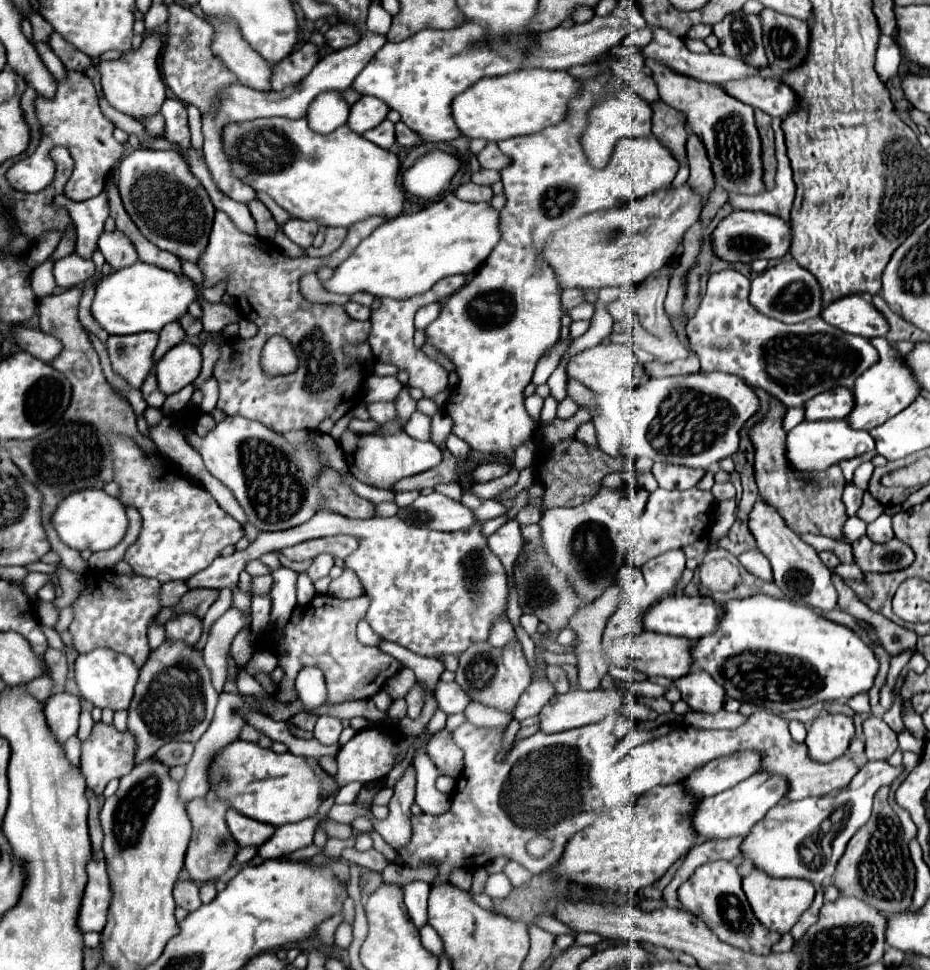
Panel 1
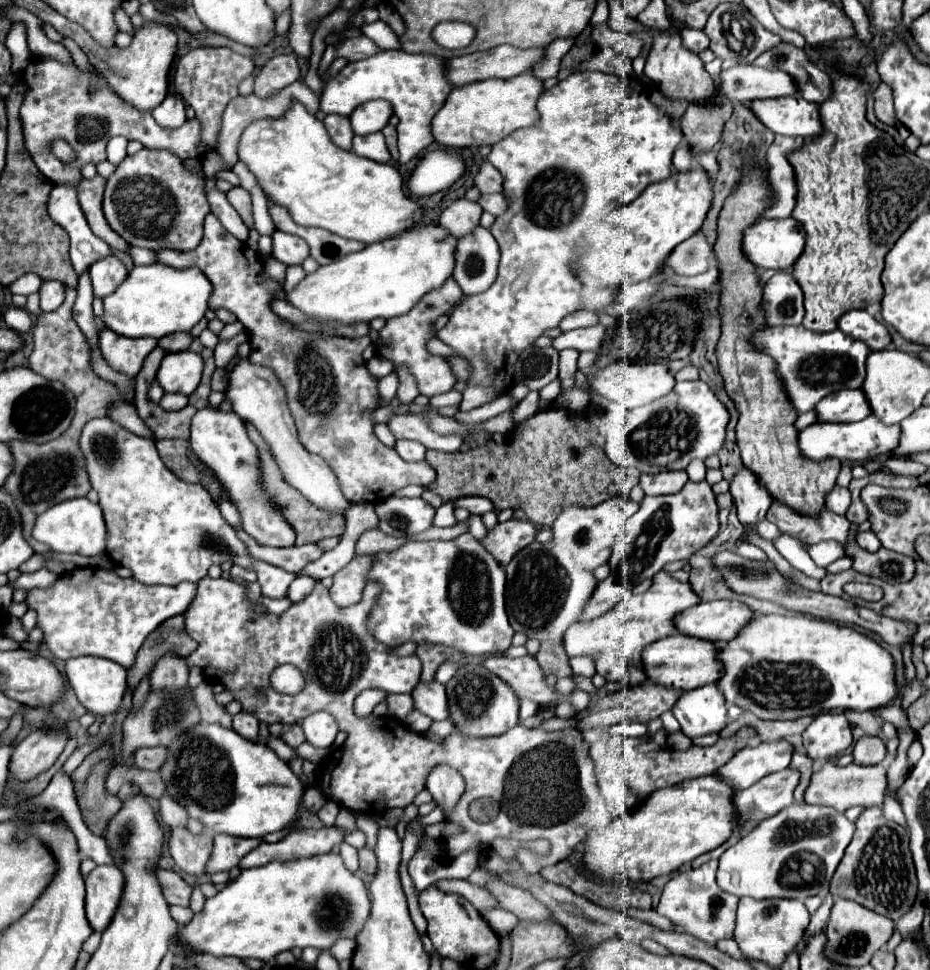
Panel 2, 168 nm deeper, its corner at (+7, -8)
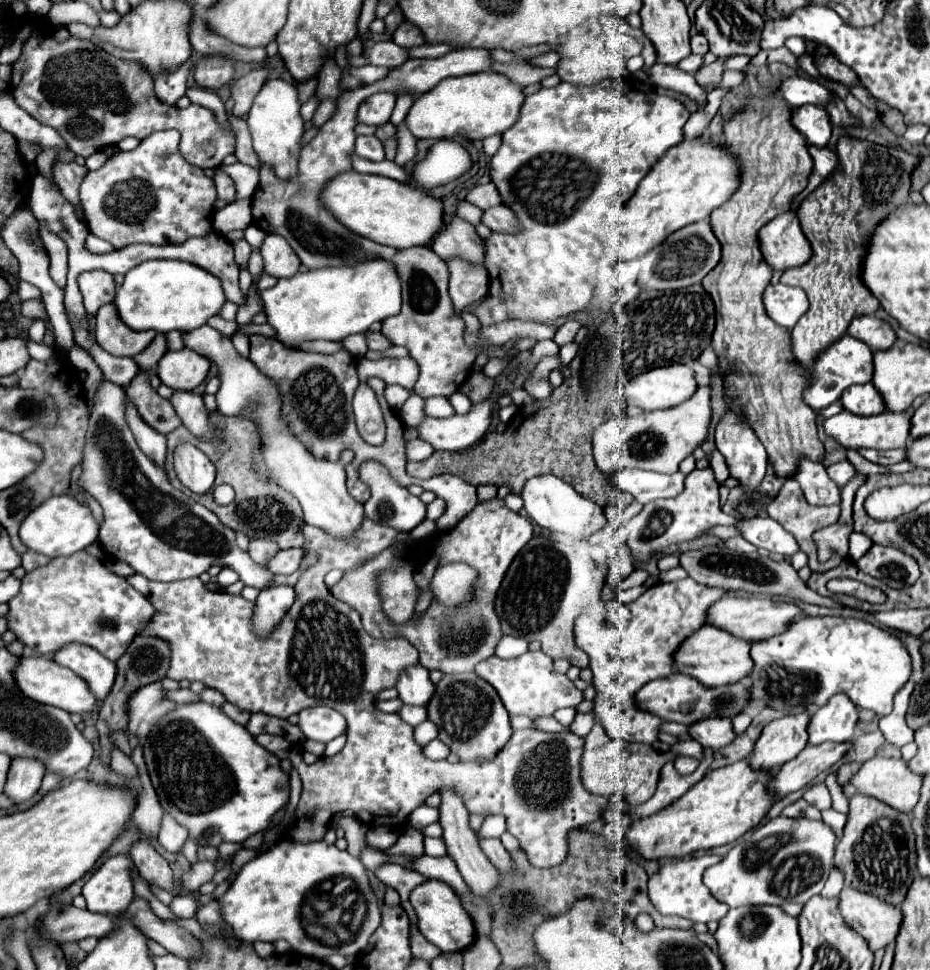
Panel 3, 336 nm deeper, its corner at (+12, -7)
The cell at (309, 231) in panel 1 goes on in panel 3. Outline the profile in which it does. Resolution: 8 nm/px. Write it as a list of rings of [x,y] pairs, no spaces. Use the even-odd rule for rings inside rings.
[[[267,235],[261,245],[261,255],[265,263],[265,273],[281,279],[281,277],[293,277],[299,271],[299,257],[293,253],[285,237]]]

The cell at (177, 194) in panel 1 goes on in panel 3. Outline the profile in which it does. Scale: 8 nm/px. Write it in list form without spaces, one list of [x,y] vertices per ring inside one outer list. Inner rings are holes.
[[[159,131],[159,133],[153,133],[153,135],[149,135],[147,139],[143,139],[143,141],[139,143],[139,147],[137,147],[137,149],[127,151],[127,153],[125,153],[125,151],[121,151],[121,153],[117,153],[117,155],[109,157],[109,159],[107,159],[107,163],[105,163],[101,169],[97,169],[97,171],[89,171],[89,173],[87,173],[87,177],[85,177],[83,185],[81,185],[81,205],[83,205],[83,211],[85,211],[87,227],[89,227],[89,231],[91,231],[93,235],[97,235],[97,237],[101,237],[101,239],[105,239],[105,241],[113,243],[117,249],[121,249],[121,247],[127,247],[127,245],[133,245],[133,243],[151,243],[151,245],[181,245],[181,243],[185,243],[189,237],[203,237],[203,235],[207,235],[207,233],[211,231],[213,201],[217,199],[213,179],[209,179],[209,177],[203,173],[203,169],[189,165],[189,163],[181,157],[181,153],[179,153],[177,145],[179,145],[179,133],[177,133],[177,131]]]

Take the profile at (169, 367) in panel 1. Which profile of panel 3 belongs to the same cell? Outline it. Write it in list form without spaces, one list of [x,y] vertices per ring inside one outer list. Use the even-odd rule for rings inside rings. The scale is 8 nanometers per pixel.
[[[191,349],[167,351],[157,365],[157,377],[173,391],[193,391],[207,377],[209,365],[209,359]]]

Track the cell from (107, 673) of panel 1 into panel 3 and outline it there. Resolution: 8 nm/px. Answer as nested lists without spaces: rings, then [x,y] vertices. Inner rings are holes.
[[[65,645],[61,647],[53,661],[57,661],[63,667],[69,667],[73,673],[81,675],[83,681],[87,681],[89,689],[95,693],[97,701],[103,701],[113,687],[117,669],[115,663],[103,657],[99,651],[87,647],[87,645]]]

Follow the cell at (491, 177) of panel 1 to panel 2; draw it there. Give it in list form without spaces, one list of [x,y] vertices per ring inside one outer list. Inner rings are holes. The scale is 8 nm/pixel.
[[[484,194],[480,196],[478,204],[484,208],[484,212],[490,212],[492,216],[500,216],[506,212],[506,198],[502,194]]]

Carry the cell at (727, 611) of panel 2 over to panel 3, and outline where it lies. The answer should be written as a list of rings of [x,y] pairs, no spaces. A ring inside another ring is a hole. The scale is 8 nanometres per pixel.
[[[723,597],[713,607],[709,607],[707,623],[717,625],[717,629],[729,629],[733,637],[741,637],[747,641],[759,641],[759,639],[767,639],[767,637],[781,633],[799,613],[801,611],[795,605],[775,601],[771,597],[749,597],[749,599]]]

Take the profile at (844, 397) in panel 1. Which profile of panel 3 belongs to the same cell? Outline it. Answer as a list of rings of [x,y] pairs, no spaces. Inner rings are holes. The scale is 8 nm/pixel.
[[[871,383],[853,385],[845,389],[845,393],[841,395],[841,405],[845,411],[855,415],[877,415],[885,411],[883,399]]]

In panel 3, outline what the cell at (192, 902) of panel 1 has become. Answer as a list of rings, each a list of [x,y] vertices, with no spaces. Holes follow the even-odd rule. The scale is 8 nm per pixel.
[[[137,841],[131,847],[131,859],[147,883],[159,889],[165,889],[173,897],[179,893],[179,887],[173,881],[173,871],[169,863],[147,841]]]

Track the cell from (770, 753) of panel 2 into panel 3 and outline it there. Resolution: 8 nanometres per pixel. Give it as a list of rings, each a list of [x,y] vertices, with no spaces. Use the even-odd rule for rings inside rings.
[[[809,713],[789,715],[771,721],[757,739],[753,753],[747,757],[753,771],[773,771],[785,761],[797,757],[807,745]]]

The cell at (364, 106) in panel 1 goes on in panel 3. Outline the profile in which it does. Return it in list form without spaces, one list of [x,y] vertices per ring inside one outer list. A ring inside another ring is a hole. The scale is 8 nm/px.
[[[375,93],[359,105],[357,123],[375,125],[375,127],[383,125],[383,123],[389,121],[393,105],[395,105],[395,95],[393,93]]]

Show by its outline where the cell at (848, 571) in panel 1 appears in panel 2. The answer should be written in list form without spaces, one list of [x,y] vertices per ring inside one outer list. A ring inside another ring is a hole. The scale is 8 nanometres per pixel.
[[[780,534],[778,538],[772,540],[772,544],[774,544],[774,548],[790,562],[792,568],[804,572],[804,574],[810,576],[810,578],[818,578],[818,580],[826,576],[826,570],[824,570],[824,568],[818,568],[818,566],[812,562],[812,558],[808,556],[804,544],[802,544],[798,538],[794,538],[794,536],[790,536],[790,534]]]

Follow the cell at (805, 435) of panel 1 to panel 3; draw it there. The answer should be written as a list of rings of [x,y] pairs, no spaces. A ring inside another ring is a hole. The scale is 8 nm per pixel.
[[[841,411],[839,415],[825,419],[823,429],[829,433],[831,439],[835,439],[841,447],[845,449],[897,449],[897,447],[907,447],[909,441],[909,415],[907,413],[879,413],[871,417],[859,417],[849,411]]]

